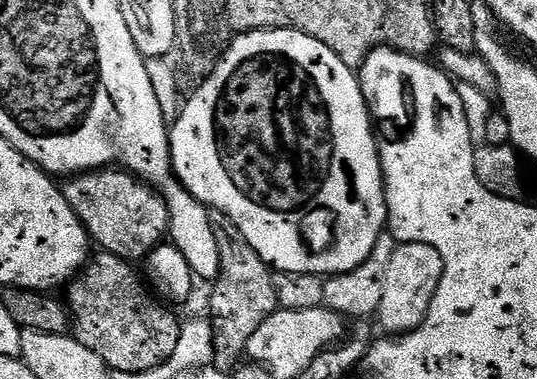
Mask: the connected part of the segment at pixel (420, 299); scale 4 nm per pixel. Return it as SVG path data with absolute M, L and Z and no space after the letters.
M415 239L409 241L409 245L397 244L385 271L378 318L388 335L412 333L424 322L426 311L430 311L430 303L434 299L434 291L438 291L438 283L442 279L444 264L436 248Z

